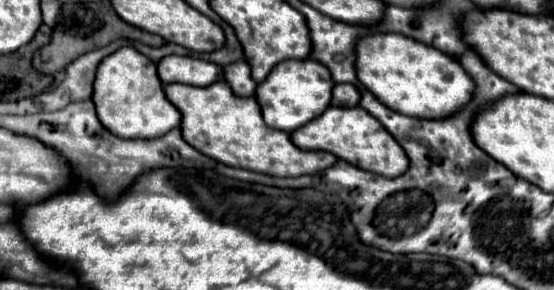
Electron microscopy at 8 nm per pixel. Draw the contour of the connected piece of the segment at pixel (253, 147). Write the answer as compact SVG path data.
M226 81L214 83L212 87L192 87L182 83L172 83L164 87L166 97L182 113L182 137L200 153L232 167L258 171L276 177L300 177L312 175L332 167L338 157L328 151L304 151L298 149L290 133L270 129L264 119L260 105L254 97L238 97Z

